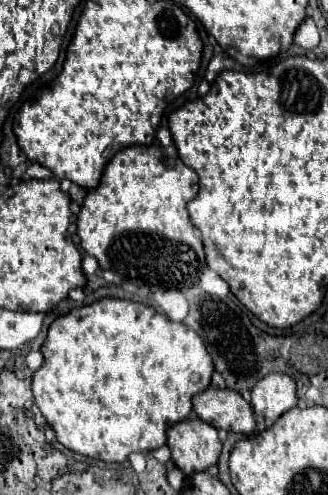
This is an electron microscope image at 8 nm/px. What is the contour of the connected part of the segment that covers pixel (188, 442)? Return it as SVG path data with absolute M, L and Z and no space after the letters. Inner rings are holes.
M192 417L172 425L166 435L166 445L172 453L174 465L186 475L194 471L206 471L210 465L218 463L222 443L212 425Z

